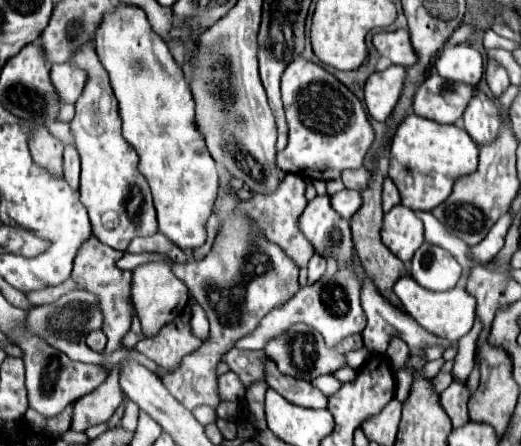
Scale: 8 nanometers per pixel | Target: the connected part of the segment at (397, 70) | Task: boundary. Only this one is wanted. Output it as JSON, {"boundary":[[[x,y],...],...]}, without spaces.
{"boundary":[[[390,66],[384,72],[374,72],[366,80],[364,100],[368,114],[374,120],[386,122],[386,118],[392,114],[404,88],[404,76],[406,76],[406,68]]]}

